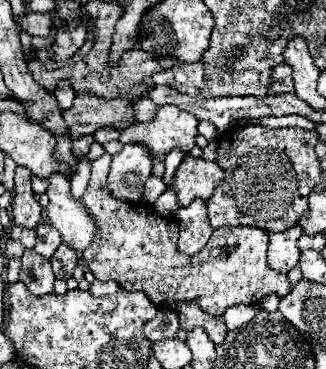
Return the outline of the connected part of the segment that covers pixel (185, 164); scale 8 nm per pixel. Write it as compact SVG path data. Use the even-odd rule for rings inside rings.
M185 157L177 167L169 189L177 193L179 205L187 207L197 197L207 201L215 185L221 181L223 181L223 171L219 165L215 165L213 161Z

